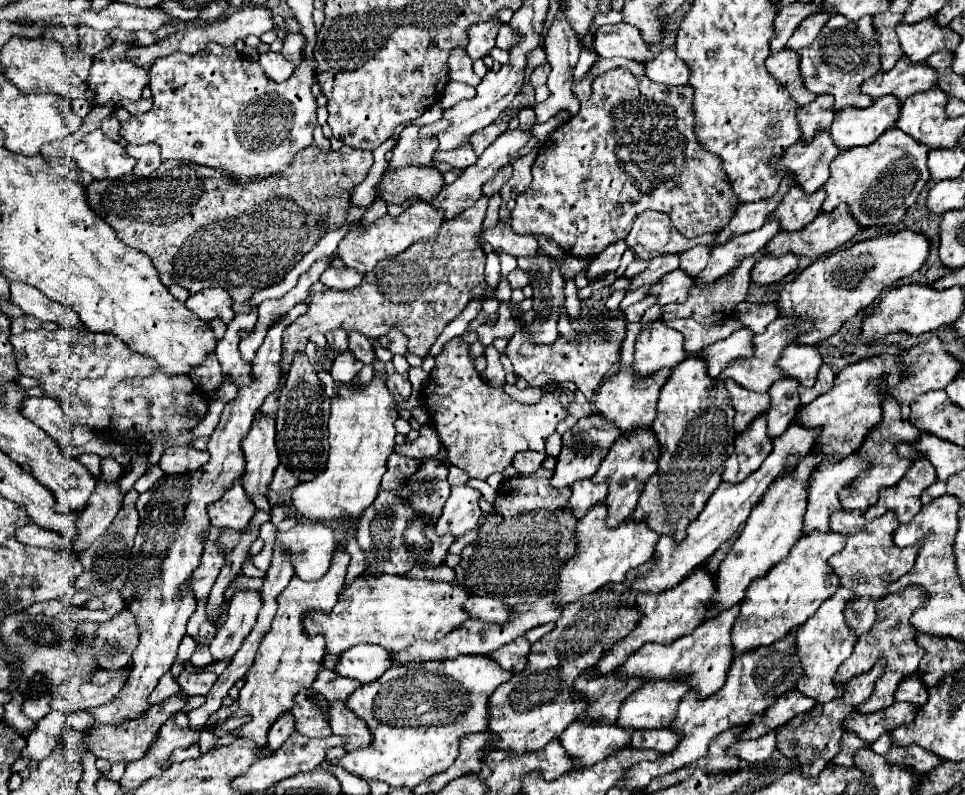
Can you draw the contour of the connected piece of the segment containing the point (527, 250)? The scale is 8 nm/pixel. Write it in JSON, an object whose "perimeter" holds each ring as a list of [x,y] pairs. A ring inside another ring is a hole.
{"perimeter":[[[499,222],[497,226],[483,230],[479,234],[487,244],[491,244],[491,248],[495,252],[507,252],[513,256],[533,256],[533,252],[537,252],[539,244],[533,236],[525,236],[525,234],[517,234],[513,232],[513,228],[509,224]]]}

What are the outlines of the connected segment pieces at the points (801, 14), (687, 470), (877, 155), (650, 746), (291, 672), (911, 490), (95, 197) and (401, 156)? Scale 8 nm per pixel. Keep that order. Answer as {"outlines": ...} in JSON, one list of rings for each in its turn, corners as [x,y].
{"outlines":[[[[793,2],[791,6],[783,8],[783,10],[779,12],[779,16],[775,18],[775,22],[773,22],[775,36],[773,36],[771,44],[769,44],[769,50],[771,50],[771,52],[781,52],[781,50],[785,48],[785,44],[787,44],[791,32],[799,26],[799,22],[801,22],[803,18],[807,18],[809,14],[813,14],[813,12],[815,12],[815,6],[813,6],[811,2],[807,2],[807,4]]],[[[687,358],[671,370],[667,384],[661,388],[657,402],[657,418],[653,432],[659,440],[661,456],[657,472],[647,480],[637,508],[631,514],[635,522],[647,522],[657,534],[669,534],[677,542],[685,540],[687,526],[697,520],[705,500],[721,484],[721,468],[725,458],[733,452],[733,408],[729,408],[729,394],[725,386],[717,386],[717,394],[711,396],[715,380],[707,376],[705,362],[701,358]]],[[[889,128],[869,146],[857,146],[841,152],[831,162],[831,176],[823,184],[827,198],[821,212],[831,214],[839,204],[847,204],[849,214],[861,228],[901,222],[907,208],[929,182],[927,152],[929,148],[909,140],[909,136],[905,136],[899,128]]],[[[669,728],[653,730],[653,732],[633,732],[629,746],[631,748],[645,748],[645,750],[657,750],[661,754],[673,750],[673,744],[677,744],[677,736],[669,732]]],[[[341,542],[337,548],[337,556],[333,558],[333,566],[321,580],[303,582],[303,580],[297,580],[297,576],[293,576],[289,586],[277,598],[279,608],[273,618],[271,630],[269,634],[263,636],[255,662],[245,674],[245,686],[239,692],[239,700],[237,700],[239,708],[233,716],[237,718],[251,716],[251,722],[233,730],[237,738],[251,738],[261,750],[267,744],[267,732],[273,726],[273,722],[281,714],[289,712],[289,708],[293,706],[293,698],[301,690],[311,688],[311,684],[315,682],[323,656],[325,656],[325,640],[323,636],[313,636],[313,638],[307,636],[307,632],[303,630],[303,614],[309,608],[329,612],[335,606],[337,596],[345,584],[347,566],[349,566],[349,554],[345,550],[345,542]]],[[[923,456],[917,458],[899,484],[881,492],[881,504],[869,508],[867,520],[883,516],[883,512],[893,512],[899,522],[909,522],[921,510],[921,492],[935,482],[935,468]]],[[[305,148],[297,152],[293,164],[281,174],[269,176],[267,180],[233,184],[231,176],[221,170],[217,172],[215,168],[191,162],[165,160],[145,178],[129,174],[121,176],[121,180],[95,180],[87,186],[87,202],[97,216],[115,228],[123,244],[151,256],[165,286],[181,284],[191,294],[219,286],[229,292],[233,302],[245,302],[257,290],[283,280],[283,276],[315,246],[321,238],[315,224],[321,212],[329,212],[329,232],[345,224],[345,214],[351,208],[349,190],[365,180],[371,164],[371,152],[357,152],[353,148]]],[[[439,120],[429,126],[409,126],[399,136],[399,144],[393,150],[393,160],[389,162],[391,168],[405,166],[405,164],[427,164],[431,162],[431,154],[437,150],[435,136],[441,130],[447,130],[451,124],[447,120]]]]}

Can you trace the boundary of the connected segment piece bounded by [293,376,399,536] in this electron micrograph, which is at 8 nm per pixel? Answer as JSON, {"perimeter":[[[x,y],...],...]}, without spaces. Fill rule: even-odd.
{"perimeter":[[[373,376],[369,384],[353,382],[337,384],[335,398],[331,398],[331,418],[329,418],[329,460],[327,468],[311,482],[299,484],[293,488],[293,506],[295,510],[309,518],[321,522],[337,520],[343,526],[345,536],[355,534],[353,520],[373,504],[379,494],[379,484],[383,474],[387,472],[387,458],[393,454],[393,438],[395,438],[395,420],[399,414],[395,412],[395,398],[387,390],[385,380]]]}

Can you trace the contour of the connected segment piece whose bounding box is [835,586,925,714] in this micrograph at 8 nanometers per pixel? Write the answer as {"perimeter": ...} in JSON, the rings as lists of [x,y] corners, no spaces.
{"perimeter":[[[913,586],[913,588],[907,588],[907,592],[899,592],[899,594],[893,594],[893,596],[883,596],[881,598],[881,614],[877,616],[873,628],[863,634],[861,638],[857,638],[857,644],[853,648],[853,654],[851,658],[847,658],[841,668],[837,670],[835,674],[835,682],[839,684],[845,684],[851,676],[855,674],[863,674],[867,670],[873,668],[873,664],[877,662],[877,658],[885,658],[885,672],[883,676],[877,680],[875,688],[873,688],[873,694],[867,702],[861,702],[855,706],[857,712],[861,714],[871,714],[871,712],[877,712],[881,708],[887,708],[893,704],[893,692],[897,690],[897,684],[905,678],[905,676],[911,676],[913,672],[917,672],[917,664],[921,662],[921,648],[917,646],[915,642],[915,628],[909,624],[909,618],[911,618],[911,612],[925,604],[925,592],[921,592],[921,588]]]}

